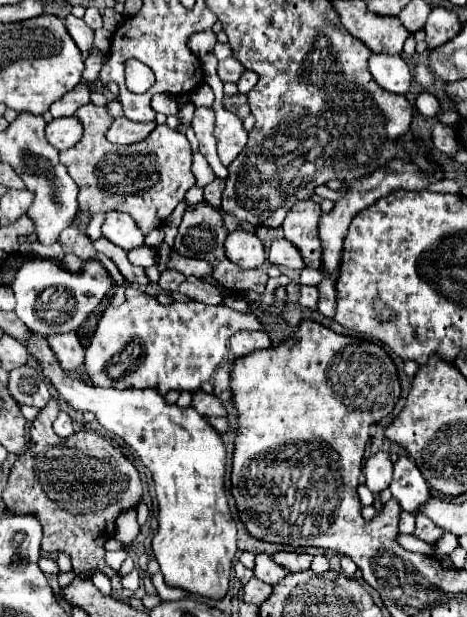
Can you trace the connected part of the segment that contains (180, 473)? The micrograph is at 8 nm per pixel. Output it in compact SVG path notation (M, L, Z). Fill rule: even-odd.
M38 334L30 338L28 350L42 366L44 376L52 380L62 400L76 410L94 412L98 422L132 446L152 472L160 510L152 548L166 584L208 598L224 598L232 560L238 550L238 530L224 492L226 446L220 434L192 406L180 408L170 404L152 388L96 388L78 378L64 376L46 340Z

